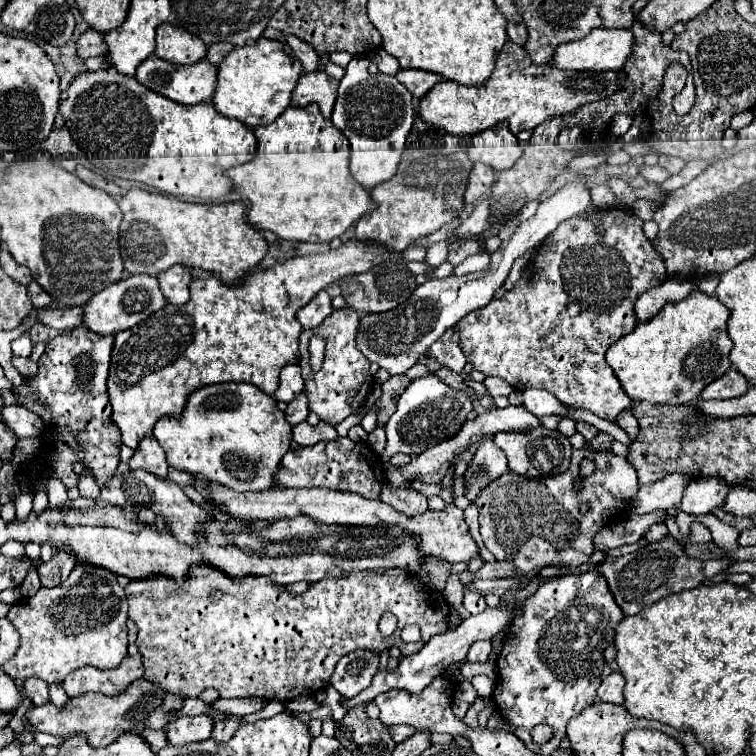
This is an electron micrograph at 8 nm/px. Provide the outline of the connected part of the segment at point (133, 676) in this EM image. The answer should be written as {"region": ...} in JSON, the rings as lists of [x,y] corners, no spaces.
{"region":[[[127,655],[119,667],[115,669],[95,669],[95,667],[79,667],[71,671],[65,681],[65,693],[69,697],[75,697],[79,693],[95,691],[103,695],[119,695],[127,691],[127,687],[139,679],[143,679],[145,667],[141,661],[141,655]]]}

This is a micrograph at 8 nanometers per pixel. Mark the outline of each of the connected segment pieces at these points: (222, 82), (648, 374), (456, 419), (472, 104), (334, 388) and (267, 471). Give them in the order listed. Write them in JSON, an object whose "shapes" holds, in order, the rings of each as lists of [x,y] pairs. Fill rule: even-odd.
{"shapes":[[[[265,37],[255,39],[243,47],[235,47],[219,63],[211,103],[221,115],[251,127],[273,123],[289,107],[291,89],[295,87],[301,71],[301,63],[287,53],[287,47],[283,47],[281,41]]],[[[693,289],[683,301],[667,303],[651,321],[637,325],[631,335],[625,335],[607,351],[607,363],[615,371],[617,379],[623,385],[623,391],[635,401],[649,403],[689,403],[699,397],[703,387],[721,377],[727,369],[731,369],[729,353],[733,341],[727,335],[727,319],[729,309],[717,299],[699,289]]],[[[425,375],[411,381],[407,391],[397,401],[397,411],[391,415],[389,423],[385,425],[387,447],[381,459],[389,463],[389,459],[395,453],[407,453],[415,457],[425,449],[451,439],[463,427],[463,423],[467,421],[467,413],[471,409],[473,409],[471,399],[463,391],[445,385],[437,375]]],[[[507,41],[487,83],[465,87],[455,81],[441,81],[421,99],[419,115],[453,135],[475,135],[499,121],[507,121],[511,133],[517,135],[523,129],[535,129],[555,115],[567,115],[587,103],[601,101],[617,89],[617,71],[555,71],[545,65],[535,65],[521,45]]],[[[339,309],[333,311],[319,327],[315,329],[305,329],[299,337],[299,365],[303,369],[303,379],[305,379],[305,393],[309,399],[309,409],[313,413],[319,415],[319,419],[323,423],[329,425],[337,425],[343,419],[347,419],[349,415],[355,415],[359,411],[359,407],[363,405],[363,401],[367,396],[367,392],[373,384],[373,377],[369,375],[369,363],[367,357],[363,357],[363,353],[357,349],[355,337],[359,331],[359,313],[347,309]],[[313,335],[319,335],[325,339],[325,361],[321,371],[313,373],[309,367],[309,339]]],[[[215,383],[193,391],[187,397],[181,417],[163,417],[155,423],[155,439],[167,453],[167,461],[175,469],[191,475],[211,479],[233,491],[265,491],[273,487],[273,475],[279,469],[283,455],[293,441],[291,425],[287,425],[283,411],[277,409],[273,397],[265,395],[251,383]]]]}

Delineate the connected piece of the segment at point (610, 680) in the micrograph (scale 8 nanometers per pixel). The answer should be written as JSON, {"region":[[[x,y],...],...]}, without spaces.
{"region":[[[615,671],[603,679],[603,683],[597,689],[597,697],[605,703],[621,705],[623,703],[623,687],[625,687],[625,677],[619,671]]]}

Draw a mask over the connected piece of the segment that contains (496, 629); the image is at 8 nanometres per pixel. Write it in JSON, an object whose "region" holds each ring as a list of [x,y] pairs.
{"region":[[[509,601],[509,603],[501,603],[497,607],[487,607],[483,613],[471,615],[469,619],[465,619],[457,629],[447,631],[443,635],[435,635],[435,639],[431,639],[419,653],[409,655],[407,659],[401,659],[401,663],[395,671],[377,673],[373,677],[373,683],[359,695],[361,703],[369,703],[369,701],[373,701],[375,695],[391,691],[391,689],[401,689],[401,691],[407,691],[407,693],[423,691],[447,665],[451,665],[453,661],[463,661],[465,655],[467,655],[467,649],[473,641],[477,641],[477,639],[491,641],[497,633],[505,631],[511,625],[511,619],[515,617],[517,607],[519,607],[519,601]]]}

